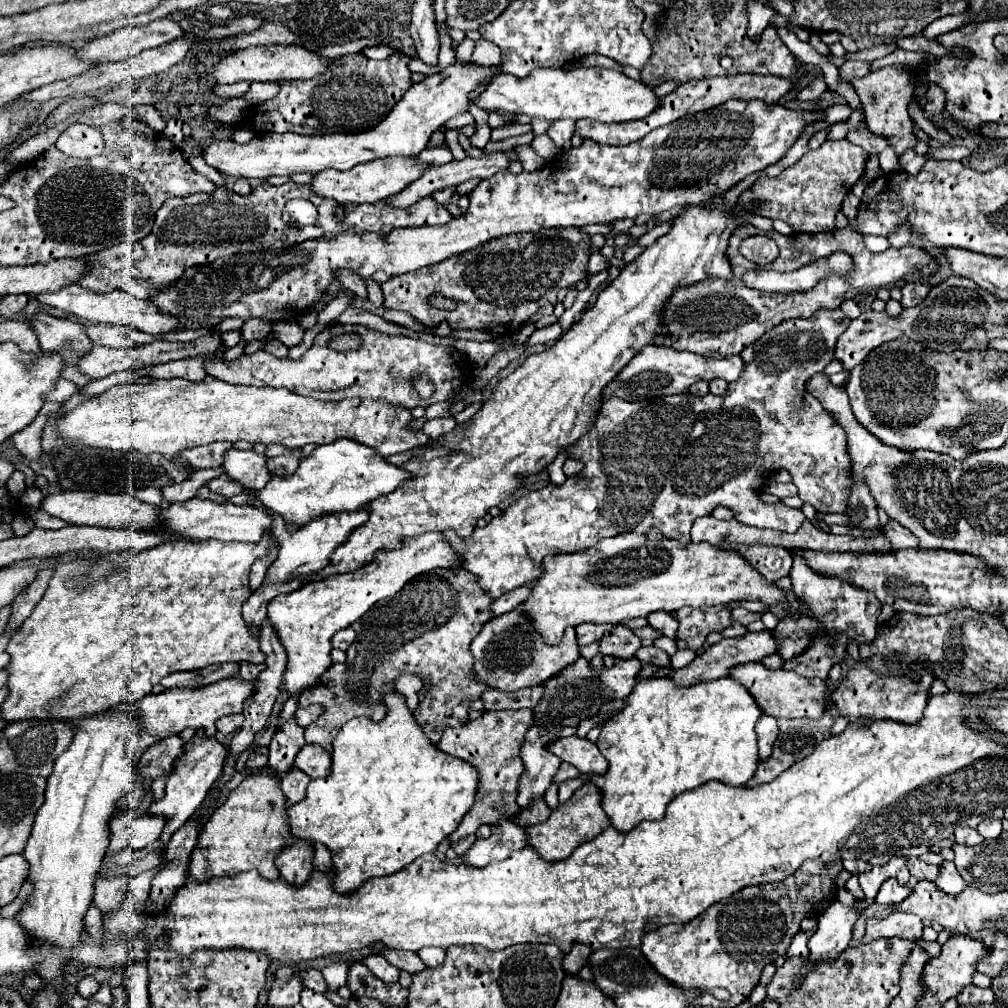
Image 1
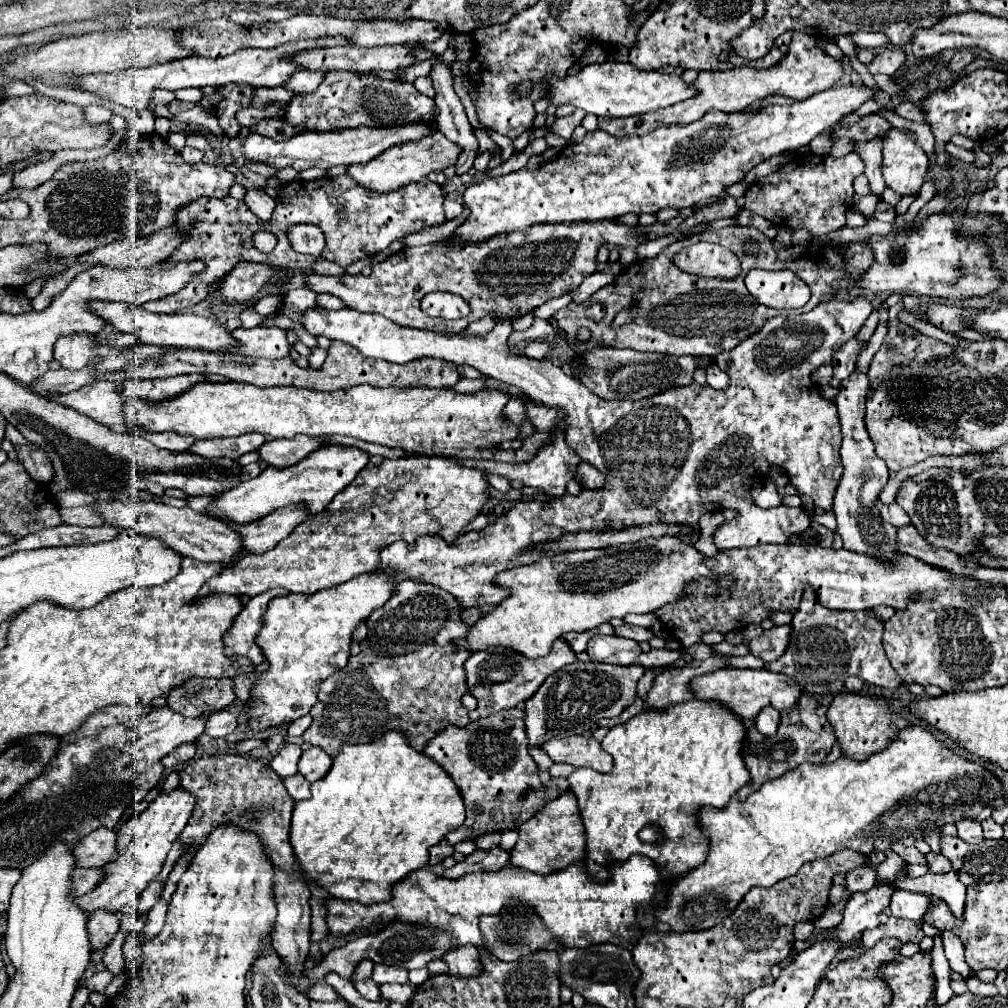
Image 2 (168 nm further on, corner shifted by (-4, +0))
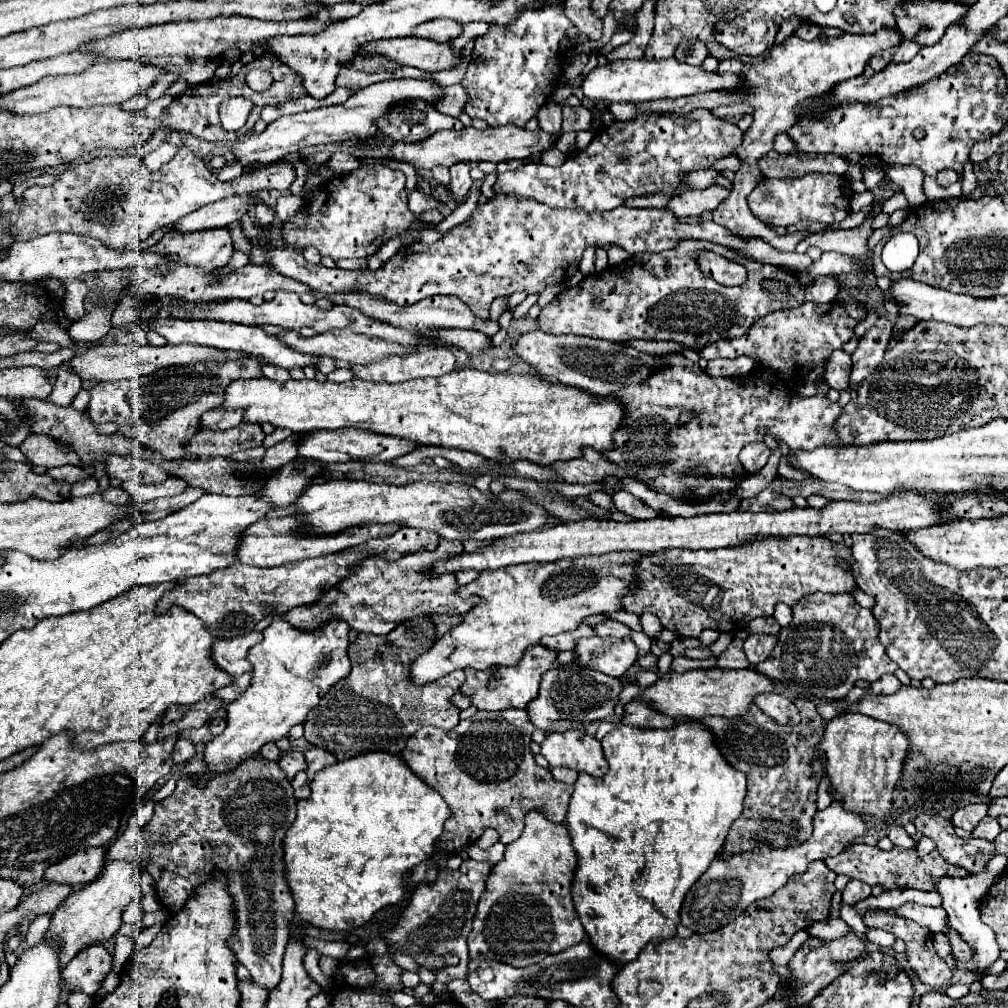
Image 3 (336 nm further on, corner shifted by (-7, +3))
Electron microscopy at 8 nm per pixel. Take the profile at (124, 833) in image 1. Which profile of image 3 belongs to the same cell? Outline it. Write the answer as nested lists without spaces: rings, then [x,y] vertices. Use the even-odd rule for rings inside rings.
[[[91,847],[91,849],[79,851],[51,865],[45,871],[45,879],[47,881],[71,881],[71,885],[93,881],[103,869],[105,855],[107,855],[105,847]]]

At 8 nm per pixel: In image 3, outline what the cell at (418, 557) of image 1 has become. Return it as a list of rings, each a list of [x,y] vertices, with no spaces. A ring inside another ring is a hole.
[[[273,613],[271,625],[263,631],[263,641],[257,643],[247,659],[253,663],[253,679],[249,689],[227,705],[227,729],[205,745],[205,761],[209,771],[199,775],[199,783],[209,777],[235,769],[251,753],[259,751],[267,741],[277,741],[297,723],[303,723],[307,713],[339,679],[349,675],[349,631],[345,621],[333,619],[313,631],[293,627],[283,619],[283,613]]]

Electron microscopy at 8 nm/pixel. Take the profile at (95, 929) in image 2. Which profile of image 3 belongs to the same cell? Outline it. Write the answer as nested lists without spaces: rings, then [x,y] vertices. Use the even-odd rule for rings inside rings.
[[[93,943],[81,949],[63,969],[67,973],[67,985],[73,991],[83,991],[93,995],[105,975],[111,971],[111,955],[101,943]]]

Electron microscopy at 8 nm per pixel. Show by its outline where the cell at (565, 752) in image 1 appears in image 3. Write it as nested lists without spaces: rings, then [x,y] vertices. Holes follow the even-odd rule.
[[[585,731],[549,733],[541,743],[541,753],[551,767],[571,767],[595,777],[603,777],[609,767],[601,741]]]

